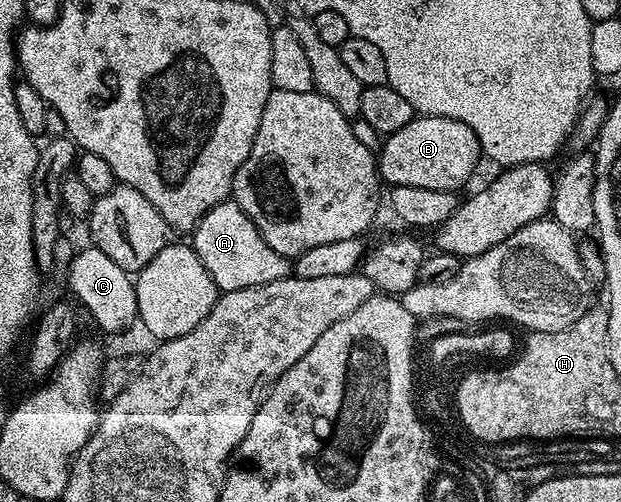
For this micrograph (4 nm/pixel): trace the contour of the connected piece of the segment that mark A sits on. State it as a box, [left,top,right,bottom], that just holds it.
[191,200,290,291]

